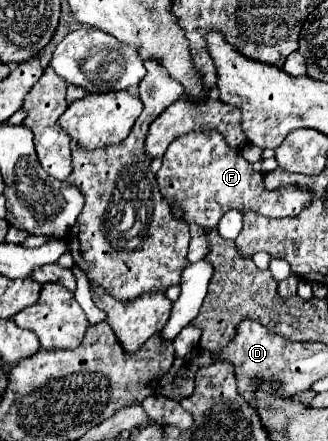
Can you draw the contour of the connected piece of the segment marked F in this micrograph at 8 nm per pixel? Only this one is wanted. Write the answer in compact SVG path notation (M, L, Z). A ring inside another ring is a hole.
M216 130L190 132L176 138L162 160L164 164L156 174L160 194L168 200L170 208L180 210L184 222L198 224L204 230L212 230L228 210L254 210L270 218L294 218L312 204L310 188L282 186L274 192L266 190L262 174L252 170L240 150L230 150Z

